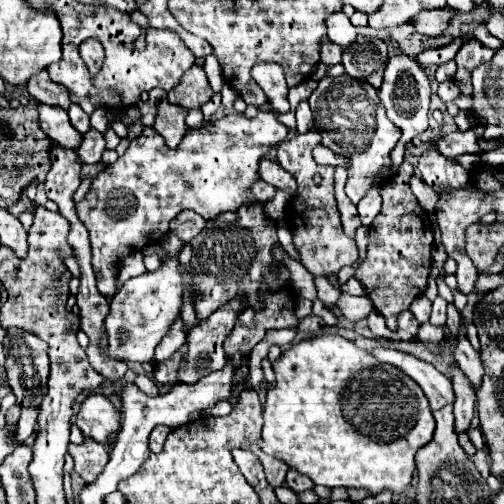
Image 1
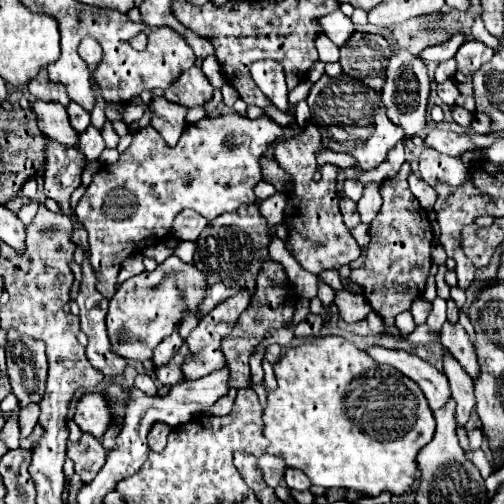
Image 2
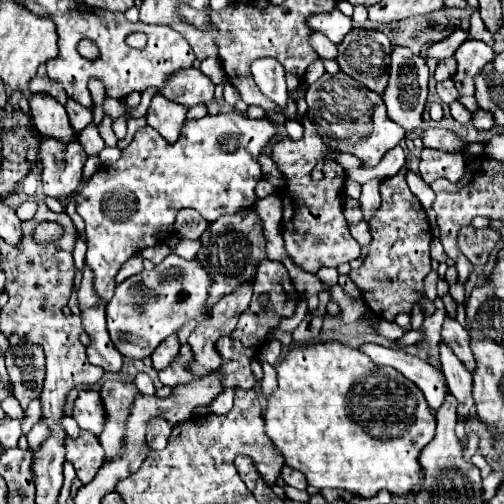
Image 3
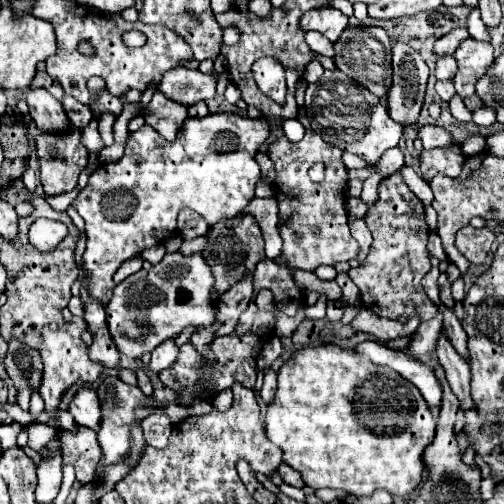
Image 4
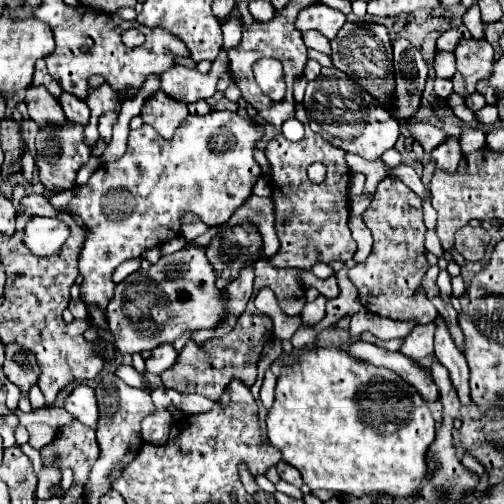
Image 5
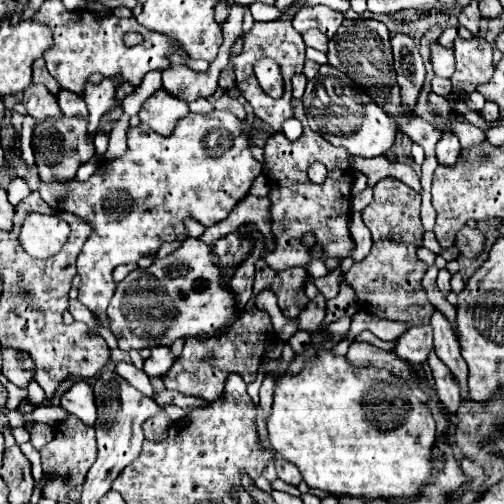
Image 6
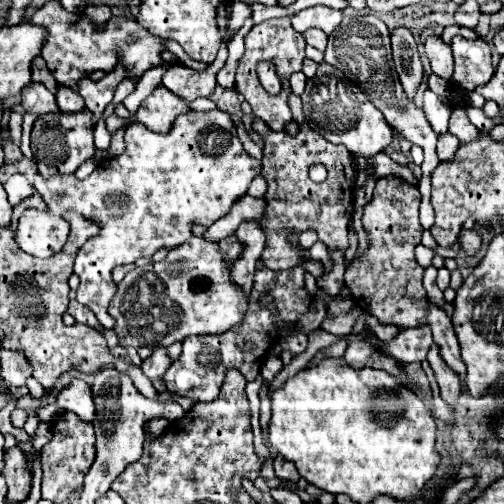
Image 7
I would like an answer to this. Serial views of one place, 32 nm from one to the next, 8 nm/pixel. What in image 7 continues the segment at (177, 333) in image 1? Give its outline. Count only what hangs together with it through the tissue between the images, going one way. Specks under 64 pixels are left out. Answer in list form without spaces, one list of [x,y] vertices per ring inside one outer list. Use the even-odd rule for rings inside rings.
[[[154,348],[152,356],[146,358],[140,368],[150,380],[156,380],[156,378],[164,376],[164,372],[170,368],[170,364],[172,364],[172,360],[168,356],[168,350],[166,348]]]

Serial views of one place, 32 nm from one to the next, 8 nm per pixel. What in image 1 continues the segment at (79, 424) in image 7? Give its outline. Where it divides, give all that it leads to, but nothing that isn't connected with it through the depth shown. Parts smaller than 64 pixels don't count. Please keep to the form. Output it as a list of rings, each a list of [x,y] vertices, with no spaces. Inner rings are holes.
[[[88,438],[80,446],[70,444],[68,452],[72,454],[72,458],[76,462],[76,472],[88,484],[96,482],[96,478],[100,476],[100,472],[108,464],[108,450],[102,444],[96,444],[94,440],[88,440]]]

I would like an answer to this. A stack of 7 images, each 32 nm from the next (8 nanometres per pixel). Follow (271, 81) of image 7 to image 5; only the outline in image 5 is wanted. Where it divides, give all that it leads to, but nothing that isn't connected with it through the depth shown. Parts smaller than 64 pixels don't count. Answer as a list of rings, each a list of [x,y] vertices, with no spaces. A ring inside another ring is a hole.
[[[264,58],[258,60],[253,65],[253,73],[257,84],[262,92],[280,102],[286,94],[286,84],[284,84],[284,72],[282,72],[282,64],[274,62],[272,58]]]

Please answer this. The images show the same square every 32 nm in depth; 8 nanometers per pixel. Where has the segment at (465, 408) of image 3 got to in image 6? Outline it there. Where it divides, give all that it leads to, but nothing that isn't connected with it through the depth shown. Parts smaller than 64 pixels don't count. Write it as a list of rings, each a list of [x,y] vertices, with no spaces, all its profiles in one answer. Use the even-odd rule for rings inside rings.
[[[434,312],[432,320],[430,320],[432,328],[434,328],[434,350],[436,356],[448,366],[448,370],[452,372],[456,384],[460,386],[460,398],[468,400],[468,368],[466,362],[460,354],[460,344],[452,334],[452,328],[448,324],[448,320],[444,318],[444,314]]]

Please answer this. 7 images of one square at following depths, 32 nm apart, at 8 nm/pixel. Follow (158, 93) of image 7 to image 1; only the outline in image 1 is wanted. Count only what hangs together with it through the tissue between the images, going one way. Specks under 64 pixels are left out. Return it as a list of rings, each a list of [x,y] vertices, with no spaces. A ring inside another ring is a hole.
[[[160,100],[158,102],[158,116],[156,116],[156,124],[154,130],[166,140],[166,144],[170,148],[178,148],[180,140],[186,136],[188,126],[186,126],[186,108],[174,106],[168,100]]]

